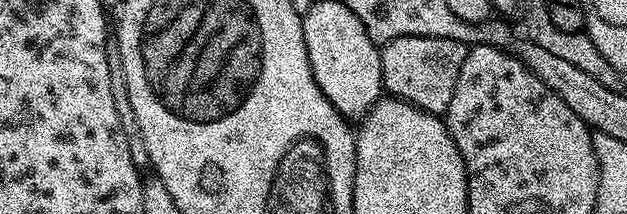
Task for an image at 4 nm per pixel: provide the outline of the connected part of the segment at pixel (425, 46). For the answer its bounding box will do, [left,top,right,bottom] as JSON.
[380,35,469,114]

